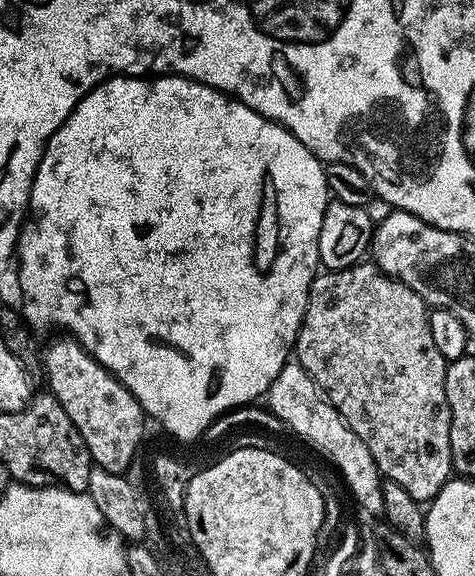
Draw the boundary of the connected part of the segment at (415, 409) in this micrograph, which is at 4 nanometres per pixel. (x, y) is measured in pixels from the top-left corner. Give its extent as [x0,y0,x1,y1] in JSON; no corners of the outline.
[296,263,454,503]

